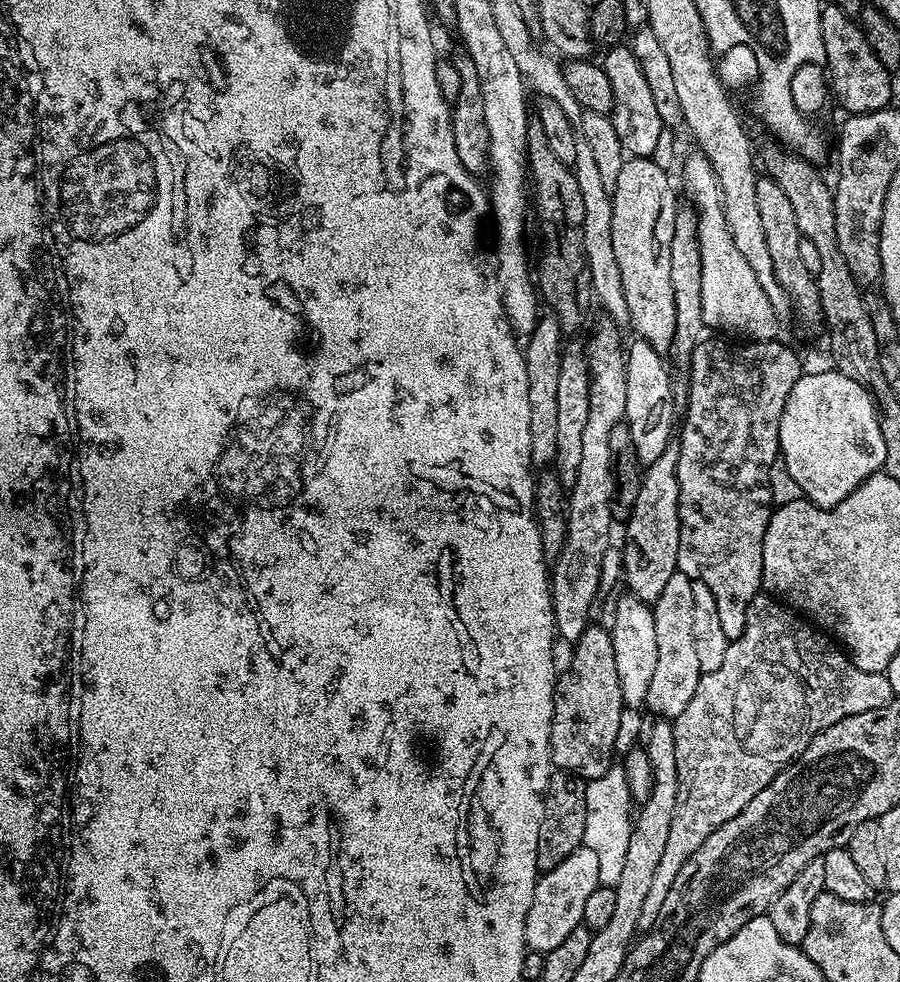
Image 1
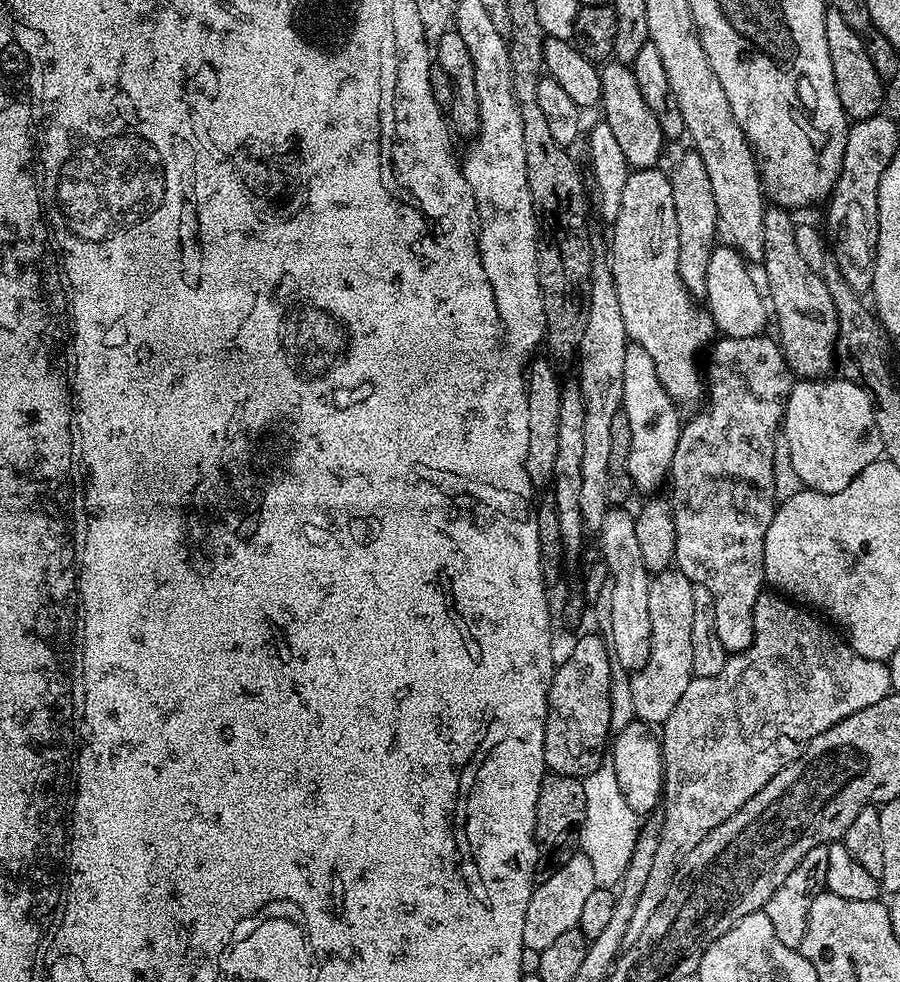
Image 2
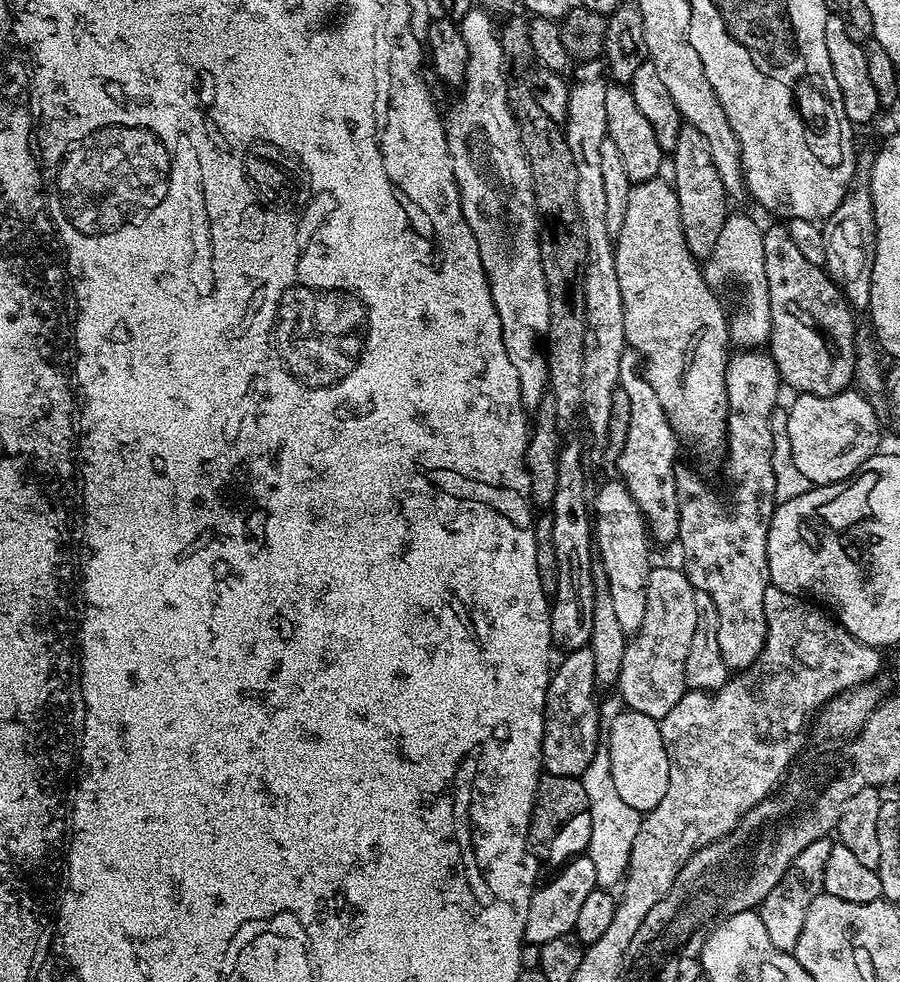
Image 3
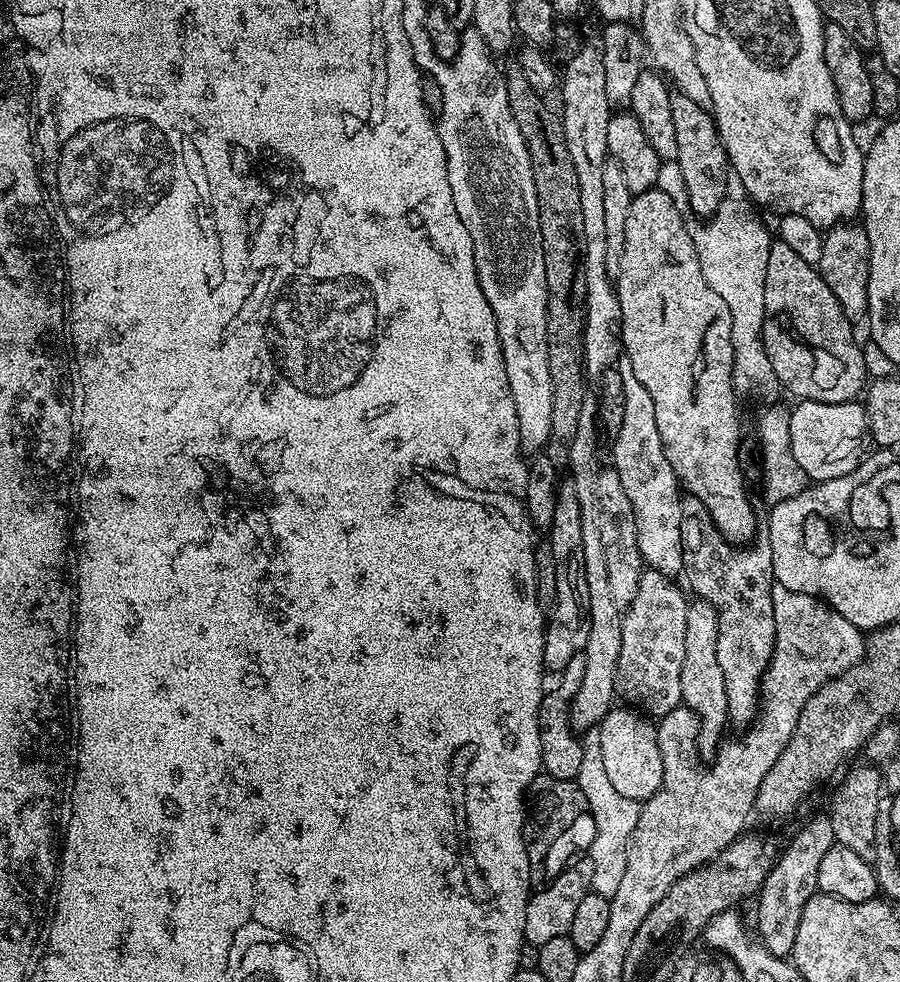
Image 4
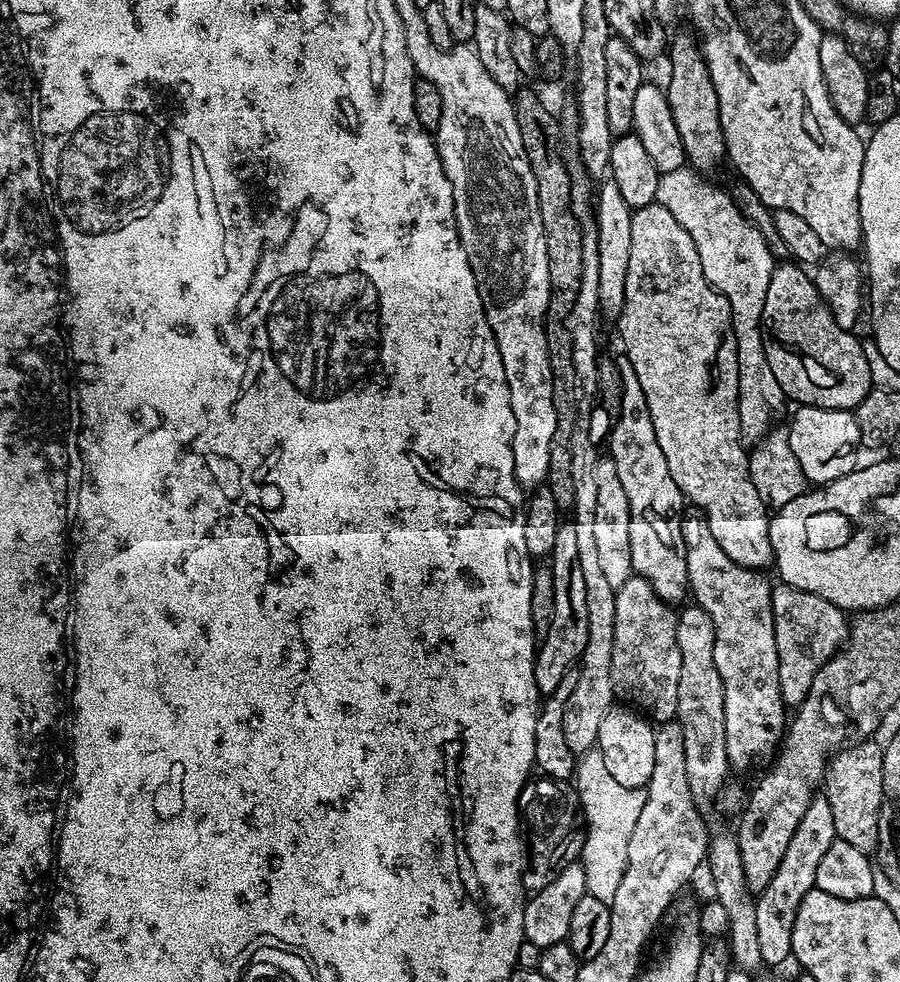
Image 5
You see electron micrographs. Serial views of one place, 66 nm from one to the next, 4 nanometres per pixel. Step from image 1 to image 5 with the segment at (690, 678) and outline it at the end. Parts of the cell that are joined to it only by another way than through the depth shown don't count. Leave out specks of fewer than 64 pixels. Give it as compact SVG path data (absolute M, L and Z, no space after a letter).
M633 574L616 589L612 695L656 722L675 721L678 710L682 654L678 654L677 615L677 609L663 600L646 578Z

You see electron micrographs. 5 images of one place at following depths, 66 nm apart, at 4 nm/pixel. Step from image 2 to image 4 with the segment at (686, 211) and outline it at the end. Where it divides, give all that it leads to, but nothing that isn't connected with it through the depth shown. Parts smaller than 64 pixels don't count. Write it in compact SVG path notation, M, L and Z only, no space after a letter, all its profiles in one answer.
M679 94L672 97L672 113L678 137L678 154L674 163L682 170L682 178L686 182L688 208L696 211L701 218L713 216L729 195L728 176L730 180L728 155L716 129L715 119L707 107Z

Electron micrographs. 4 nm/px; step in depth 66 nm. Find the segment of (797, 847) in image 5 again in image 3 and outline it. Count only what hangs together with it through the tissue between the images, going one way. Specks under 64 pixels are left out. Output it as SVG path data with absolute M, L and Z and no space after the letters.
M828 838L810 842L810 846L806 846L806 850L802 850L802 854L798 854L798 858L788 865L788 872L782 882L778 882L778 886L774 886L774 890L770 890L770 894L766 894L761 902L758 911L762 924L766 926L770 942L774 942L778 950L795 953L802 925L806 923L806 910L810 910L810 902L814 902L814 898L824 892L826 861L830 858L832 846L833 841Z

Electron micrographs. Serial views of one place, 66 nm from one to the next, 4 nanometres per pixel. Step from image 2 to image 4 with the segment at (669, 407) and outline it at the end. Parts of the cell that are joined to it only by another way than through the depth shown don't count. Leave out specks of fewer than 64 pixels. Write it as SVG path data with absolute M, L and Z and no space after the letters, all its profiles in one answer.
M627 358L618 364L622 374L622 386L626 394L626 411L622 417L622 426L618 438L611 443L611 467L622 480L626 498L634 506L634 518L638 526L638 550L645 565L651 571L665 574L680 574L684 570L682 554L682 485L676 479L666 458L662 438L658 434L658 422L654 422L654 401L646 394L646 386L634 378L634 370Z

